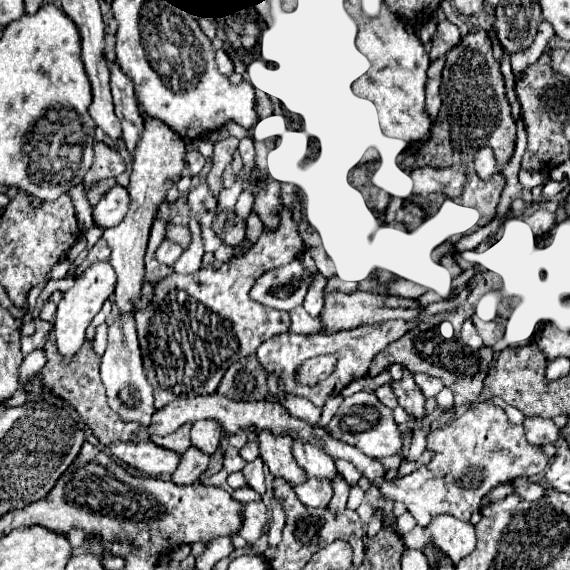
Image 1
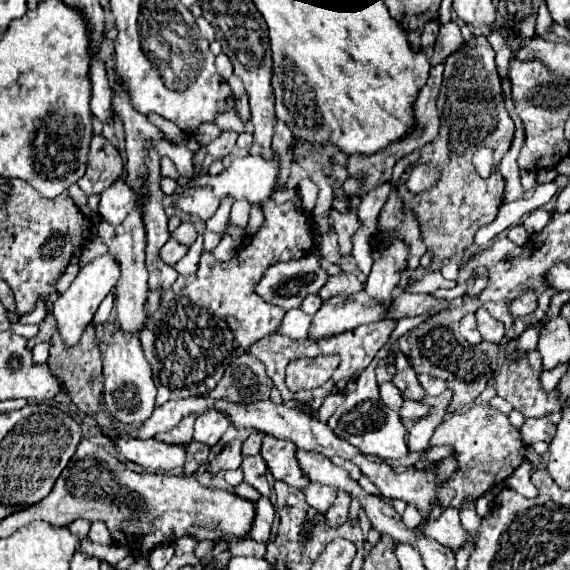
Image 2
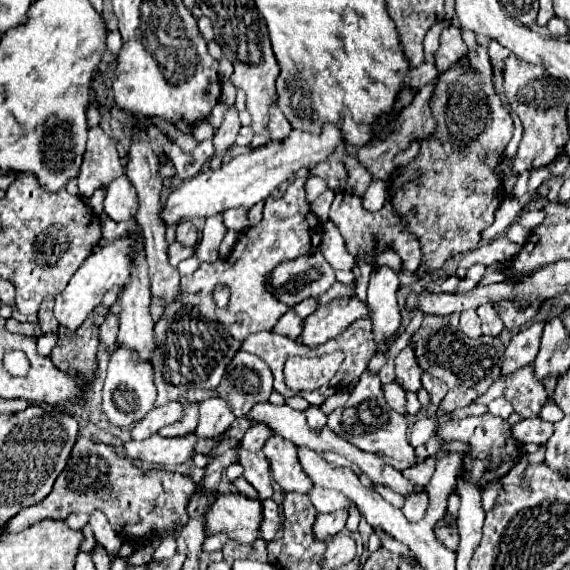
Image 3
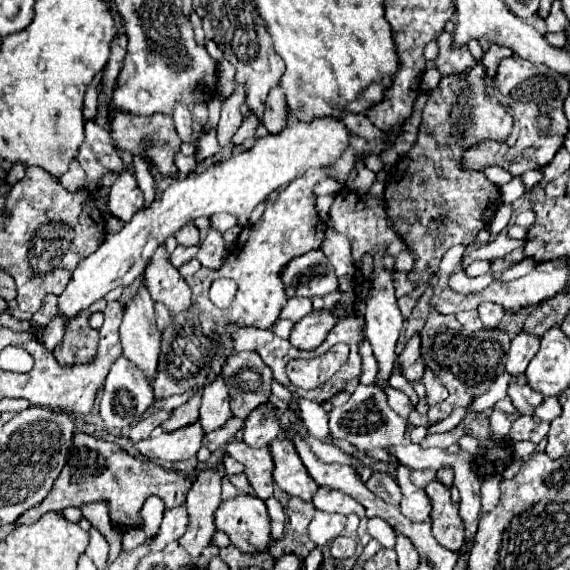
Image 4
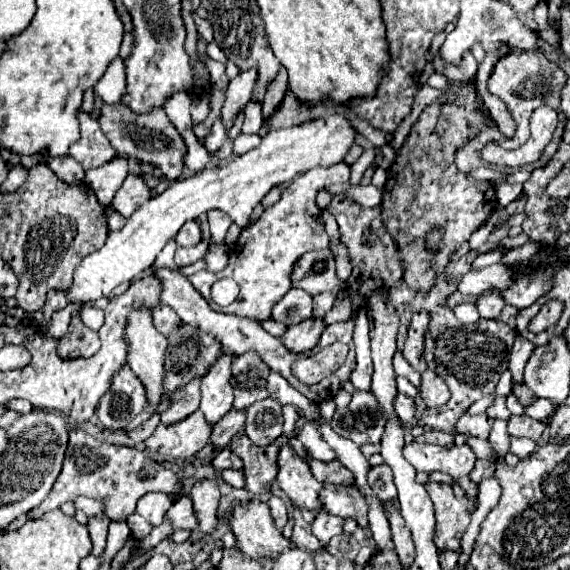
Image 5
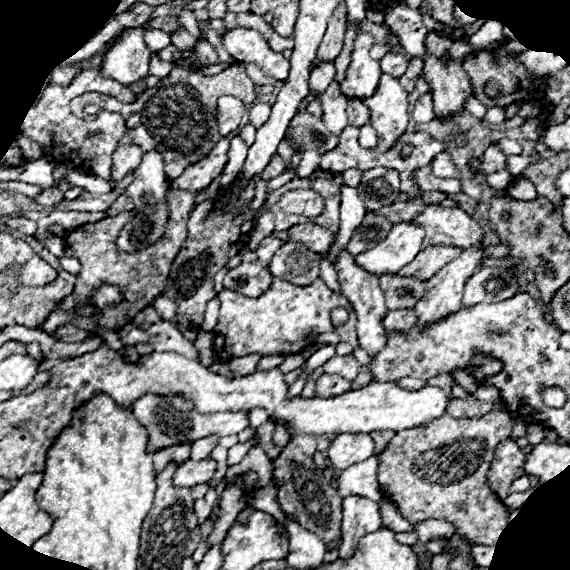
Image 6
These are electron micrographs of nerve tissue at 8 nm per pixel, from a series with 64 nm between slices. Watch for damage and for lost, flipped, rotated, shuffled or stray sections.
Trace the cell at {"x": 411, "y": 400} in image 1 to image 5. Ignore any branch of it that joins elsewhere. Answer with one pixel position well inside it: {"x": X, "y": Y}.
{"x": 413, "y": 350}

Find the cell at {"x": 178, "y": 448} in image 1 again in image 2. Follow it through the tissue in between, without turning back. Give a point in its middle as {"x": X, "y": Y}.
{"x": 183, "y": 435}

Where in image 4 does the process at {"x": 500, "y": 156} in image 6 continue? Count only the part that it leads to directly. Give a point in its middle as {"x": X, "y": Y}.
{"x": 174, "y": 524}

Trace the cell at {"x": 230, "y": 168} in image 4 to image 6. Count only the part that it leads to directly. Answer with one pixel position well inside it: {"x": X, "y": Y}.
{"x": 10, "y": 438}

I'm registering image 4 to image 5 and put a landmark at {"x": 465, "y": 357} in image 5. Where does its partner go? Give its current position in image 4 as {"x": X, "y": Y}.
{"x": 465, "y": 357}

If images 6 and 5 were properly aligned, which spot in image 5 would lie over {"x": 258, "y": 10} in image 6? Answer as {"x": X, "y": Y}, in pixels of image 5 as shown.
{"x": 470, "y": 490}

